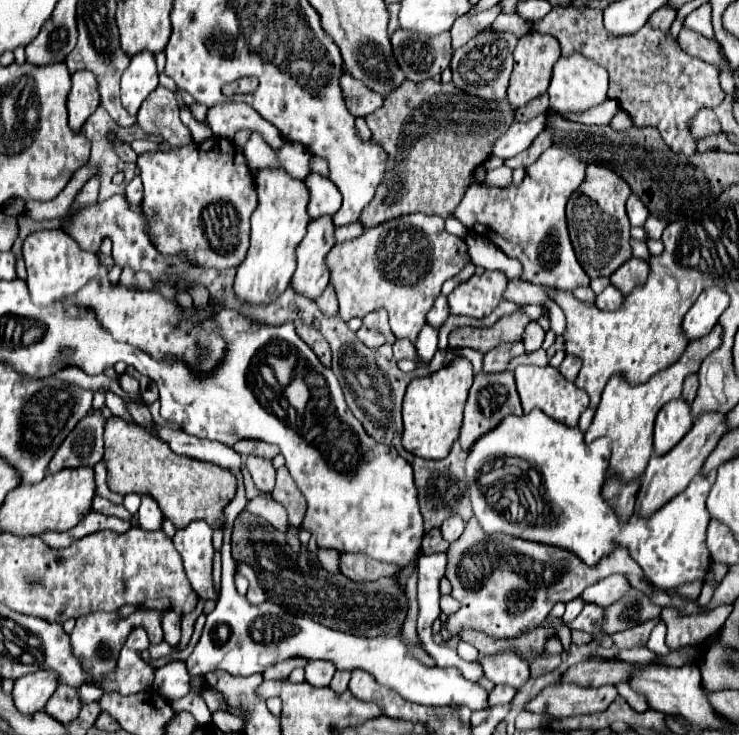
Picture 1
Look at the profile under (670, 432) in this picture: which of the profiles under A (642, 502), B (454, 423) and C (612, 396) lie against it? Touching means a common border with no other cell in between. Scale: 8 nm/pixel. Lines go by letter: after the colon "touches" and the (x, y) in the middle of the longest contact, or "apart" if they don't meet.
A: touches (678, 442)
B: apart
C: touches (655, 419)

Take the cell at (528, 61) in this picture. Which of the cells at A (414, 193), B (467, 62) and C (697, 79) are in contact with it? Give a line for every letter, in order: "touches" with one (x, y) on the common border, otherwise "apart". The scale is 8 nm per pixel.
A: touches (510, 104)
B: touches (512, 68)
C: touches (552, 35)

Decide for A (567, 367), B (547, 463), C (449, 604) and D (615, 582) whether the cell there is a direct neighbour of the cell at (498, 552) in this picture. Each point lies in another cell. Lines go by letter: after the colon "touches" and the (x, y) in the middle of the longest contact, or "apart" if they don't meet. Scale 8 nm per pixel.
A: apart
B: touches (566, 548)
C: touches (459, 604)
D: touches (608, 576)

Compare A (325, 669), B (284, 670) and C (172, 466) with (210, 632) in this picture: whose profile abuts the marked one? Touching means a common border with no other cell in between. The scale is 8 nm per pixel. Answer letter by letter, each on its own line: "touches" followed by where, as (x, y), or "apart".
A: touches (327, 660)
B: touches (286, 658)
C: touches (233, 498)

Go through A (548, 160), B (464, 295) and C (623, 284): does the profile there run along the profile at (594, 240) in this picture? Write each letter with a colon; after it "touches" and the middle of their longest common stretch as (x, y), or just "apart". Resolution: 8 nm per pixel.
A: touches (567, 227)
B: apart
C: touches (620, 266)

